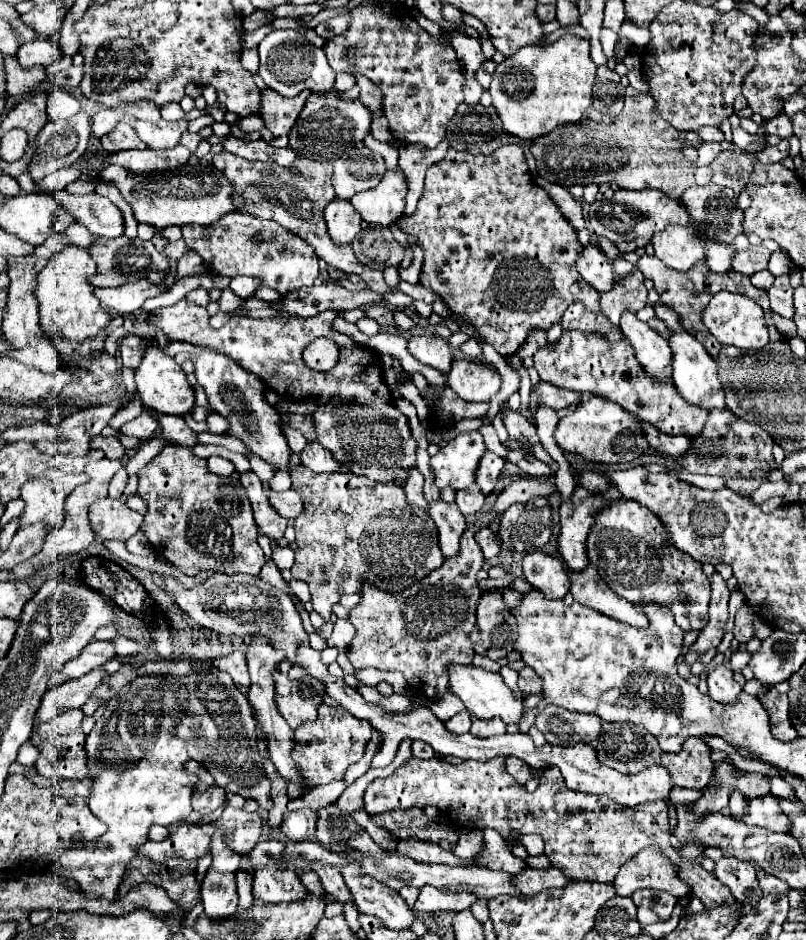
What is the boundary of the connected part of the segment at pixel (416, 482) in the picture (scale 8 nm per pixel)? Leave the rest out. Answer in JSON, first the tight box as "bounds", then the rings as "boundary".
{"bounds":[405,469,427,509],"boundary":[[[417,469],[409,471],[409,477],[405,481],[405,495],[411,505],[417,505],[421,509],[427,509],[427,499],[423,497],[423,475]]]}

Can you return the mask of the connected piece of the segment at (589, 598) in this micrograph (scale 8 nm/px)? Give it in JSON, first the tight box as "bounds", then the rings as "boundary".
{"bounds":[569,565,647,627],"boundary":[[[587,565],[581,573],[569,573],[571,579],[571,593],[577,603],[593,607],[595,611],[609,615],[611,619],[619,619],[623,623],[629,623],[633,627],[647,627],[645,613],[641,611],[641,605],[631,605],[619,595],[615,595],[599,577],[595,565]]]}

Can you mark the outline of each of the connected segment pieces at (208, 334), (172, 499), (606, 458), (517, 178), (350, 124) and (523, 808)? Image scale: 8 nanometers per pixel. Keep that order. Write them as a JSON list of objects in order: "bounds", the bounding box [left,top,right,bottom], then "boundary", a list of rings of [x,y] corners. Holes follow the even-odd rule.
[{"bounds":[147,299,417,483],"boundary":[[[181,299],[171,307],[151,311],[147,325],[163,331],[169,341],[185,341],[231,357],[281,397],[293,401],[317,397],[317,409],[309,413],[315,423],[317,443],[331,451],[333,459],[341,461],[341,467],[347,467],[353,475],[363,475],[379,483],[395,481],[387,475],[389,469],[395,469],[397,479],[405,479],[405,471],[417,463],[417,441],[409,429],[409,421],[393,405],[393,393],[383,379],[383,365],[377,361],[377,353],[335,331],[333,319],[337,315],[337,311],[323,311],[309,319],[233,317],[221,329],[213,329],[205,307]],[[317,337],[329,337],[341,345],[339,363],[329,373],[317,373],[303,363],[303,349]]]},{"bounds":[139,446,265,575],"boundary":[[[166,446],[139,471],[139,497],[147,503],[149,511],[143,521],[143,531],[157,555],[171,561],[185,575],[197,575],[199,571],[213,569],[221,573],[249,573],[259,575],[265,565],[263,549],[257,543],[257,525],[253,521],[251,503],[245,495],[237,477],[217,477],[207,469],[207,463],[199,457],[193,457],[188,448]]]},{"bounds":[555,397,647,463],"boundary":[[[589,397],[587,401],[581,401],[577,409],[569,415],[565,415],[557,429],[555,429],[555,441],[557,445],[589,463],[625,463],[633,461],[639,455],[639,447],[647,449],[647,437],[643,435],[641,427],[637,427],[637,421],[633,415],[625,409],[621,409],[617,403],[603,399],[603,397]]]},{"bounds":[395,145,601,357],"boundary":[[[505,145],[505,147],[499,147],[493,155],[489,157],[483,157],[483,155],[471,155],[467,151],[457,151],[453,147],[449,147],[447,155],[433,163],[429,169],[427,169],[427,175],[425,175],[425,189],[423,189],[423,195],[417,203],[417,209],[415,213],[411,215],[403,215],[401,219],[397,219],[395,223],[403,233],[407,235],[413,235],[417,239],[417,245],[421,245],[423,249],[423,267],[421,267],[421,279],[419,283],[433,289],[441,299],[443,303],[455,311],[461,319],[465,319],[469,325],[473,325],[481,337],[493,345],[497,349],[499,355],[503,357],[511,357],[519,347],[521,343],[525,341],[527,333],[533,331],[533,329],[549,329],[567,309],[567,305],[571,301],[583,301],[585,307],[593,313],[599,313],[601,315],[601,309],[599,309],[599,293],[589,287],[589,283],[585,283],[585,279],[581,279],[581,275],[577,273],[577,267],[575,267],[575,261],[577,257],[581,255],[583,251],[583,245],[577,241],[577,233],[575,229],[569,225],[569,221],[563,217],[561,209],[557,207],[557,203],[547,195],[545,189],[541,189],[539,185],[535,185],[531,181],[531,175],[529,175],[529,169],[527,169],[527,163],[525,163],[525,157],[523,157],[523,149],[519,145]]]},{"bounds":[289,89,371,161],"boundary":[[[335,89],[327,91],[325,95],[311,93],[305,109],[301,111],[301,117],[297,119],[293,131],[289,133],[289,147],[295,153],[309,155],[309,159],[335,161],[347,149],[361,143],[369,135],[369,131],[371,131],[371,111],[359,99],[355,99],[355,103],[347,103]]]},{"bounds":[365,756,733,909],"boundary":[[[499,756],[489,759],[485,763],[479,761],[463,761],[461,765],[451,765],[439,757],[433,757],[429,761],[421,761],[411,757],[411,761],[403,767],[399,767],[391,777],[387,779],[375,779],[367,791],[365,791],[365,811],[369,815],[377,815],[383,811],[393,811],[393,809],[411,809],[411,807],[427,807],[433,805],[441,813],[447,815],[447,819],[453,823],[457,829],[495,829],[501,833],[503,839],[511,839],[513,833],[537,833],[545,841],[545,855],[551,863],[551,867],[561,869],[569,879],[585,879],[585,881],[605,881],[609,883],[615,879],[619,867],[627,861],[629,851],[639,851],[645,845],[659,845],[663,855],[677,867],[677,877],[685,879],[685,883],[691,885],[691,893],[699,897],[705,905],[705,909],[723,905],[723,903],[733,903],[733,895],[729,887],[717,881],[717,877],[709,871],[705,871],[699,863],[689,863],[689,859],[681,859],[677,851],[671,845],[669,839],[669,815],[667,815],[667,801],[651,801],[637,805],[633,809],[627,809],[617,805],[605,795],[591,795],[591,793],[577,793],[569,791],[565,787],[565,781],[561,777],[561,771],[557,767],[547,767],[539,787],[529,793],[524,785],[519,785],[511,776],[505,765],[506,757]]]}]

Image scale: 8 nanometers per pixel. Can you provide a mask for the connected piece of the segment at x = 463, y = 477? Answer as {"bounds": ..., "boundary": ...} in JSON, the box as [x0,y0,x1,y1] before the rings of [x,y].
{"bounds":[433,431,487,487],"boundary":[[[467,431],[449,441],[433,459],[437,487],[469,487],[475,483],[477,463],[487,451],[479,431]]]}

